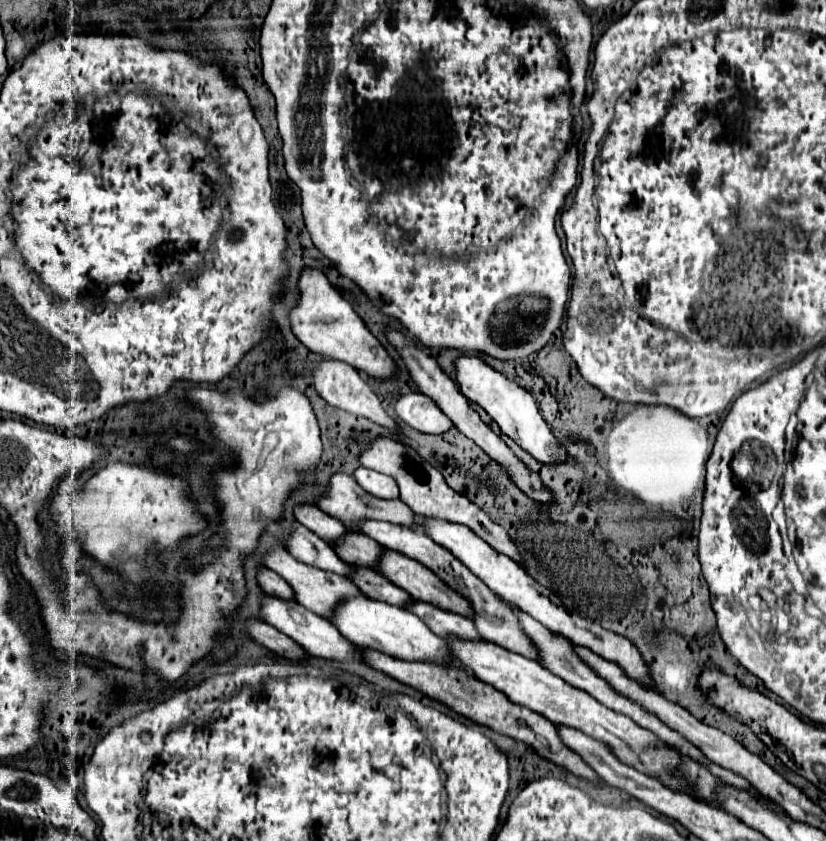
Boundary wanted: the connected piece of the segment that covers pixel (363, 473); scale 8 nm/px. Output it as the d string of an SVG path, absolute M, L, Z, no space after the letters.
M358 467L354 471L354 479L372 497L378 497L378 499L398 499L398 487L394 485L392 477L386 477L382 473L378 473L378 471L370 471L366 467Z

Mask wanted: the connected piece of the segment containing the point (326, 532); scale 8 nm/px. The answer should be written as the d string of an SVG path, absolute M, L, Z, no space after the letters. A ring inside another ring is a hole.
M294 505L294 517L324 541L336 541L342 533L346 533L346 527L336 517L324 513L316 505Z

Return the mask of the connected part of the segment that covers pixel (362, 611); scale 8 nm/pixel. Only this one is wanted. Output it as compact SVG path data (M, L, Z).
M348 595L340 601L336 611L328 617L328 621L354 645L370 647L384 651L388 655L396 655L400 659L414 659L414 661L436 661L436 663L452 663L448 655L446 643L442 637L426 629L414 613L406 613L406 609L398 609L386 601L376 601L366 595Z

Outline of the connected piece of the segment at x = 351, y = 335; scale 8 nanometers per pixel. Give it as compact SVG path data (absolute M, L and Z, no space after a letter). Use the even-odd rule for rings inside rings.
M302 267L298 275L298 305L288 313L290 329L296 335L300 343L304 343L312 353L346 361L348 365L354 365L358 371L364 371L366 375L372 377L394 377L396 367L384 347L378 343L378 339L366 329L364 321L356 315L356 311L350 307L350 303L332 287L328 277L320 269L312 267ZM330 315L336 319L332 325L322 325L314 323L314 317L324 317Z

